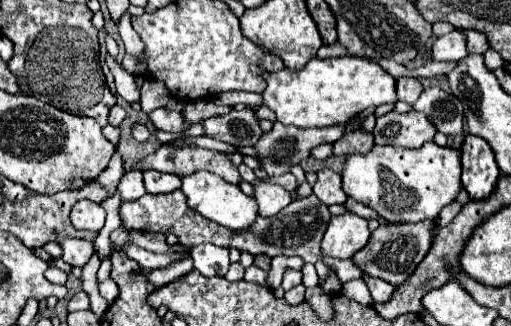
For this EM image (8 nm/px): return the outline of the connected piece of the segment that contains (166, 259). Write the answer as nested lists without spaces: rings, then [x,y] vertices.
[[[112,246],[112,252],[128,252],[128,256],[132,256],[142,268],[168,268],[170,264],[186,258],[190,254],[188,248],[182,248],[180,252],[172,252],[172,254],[154,254],[148,250],[142,250],[138,246]]]

